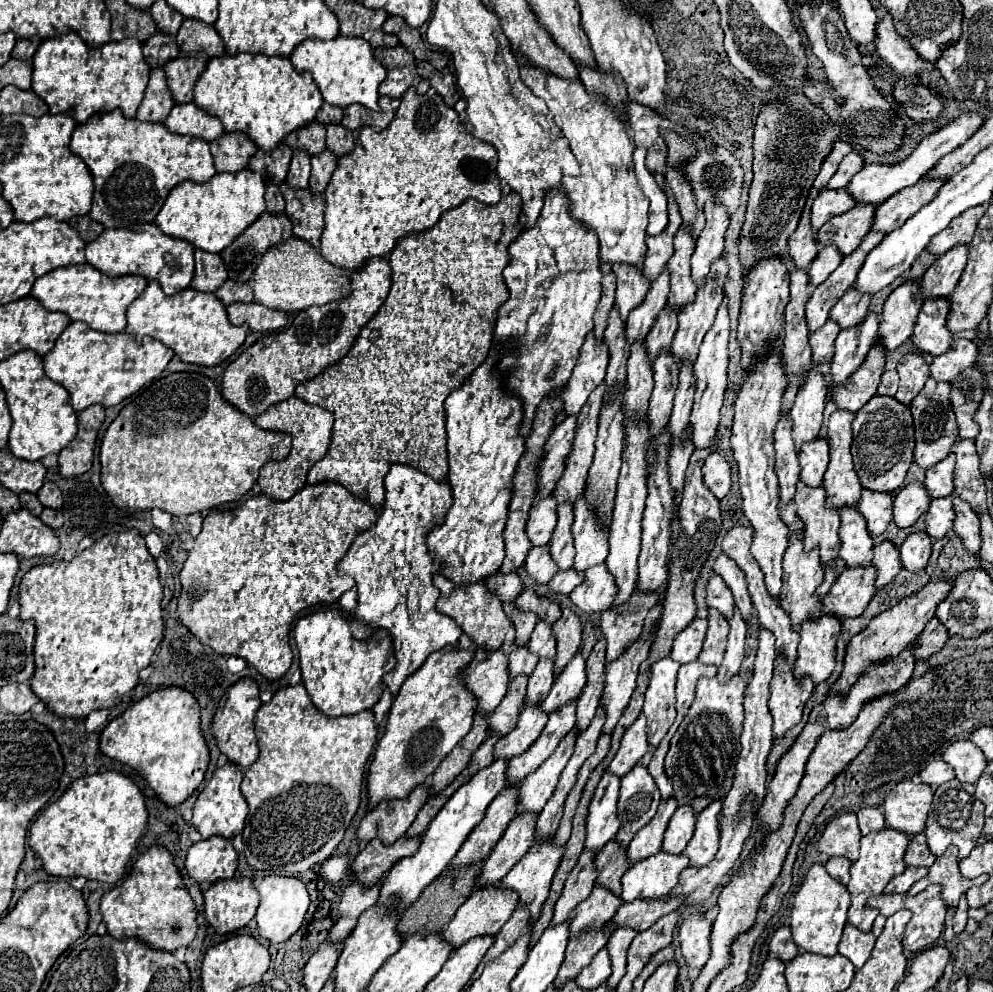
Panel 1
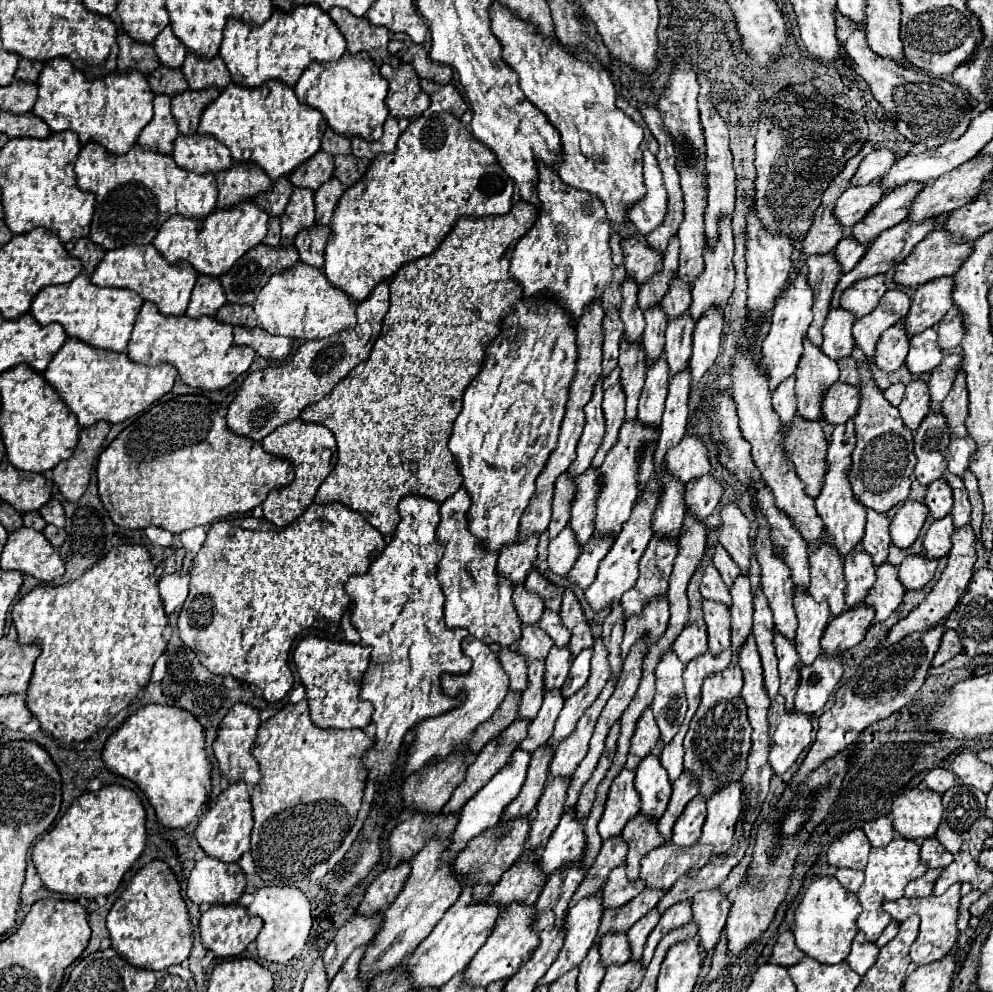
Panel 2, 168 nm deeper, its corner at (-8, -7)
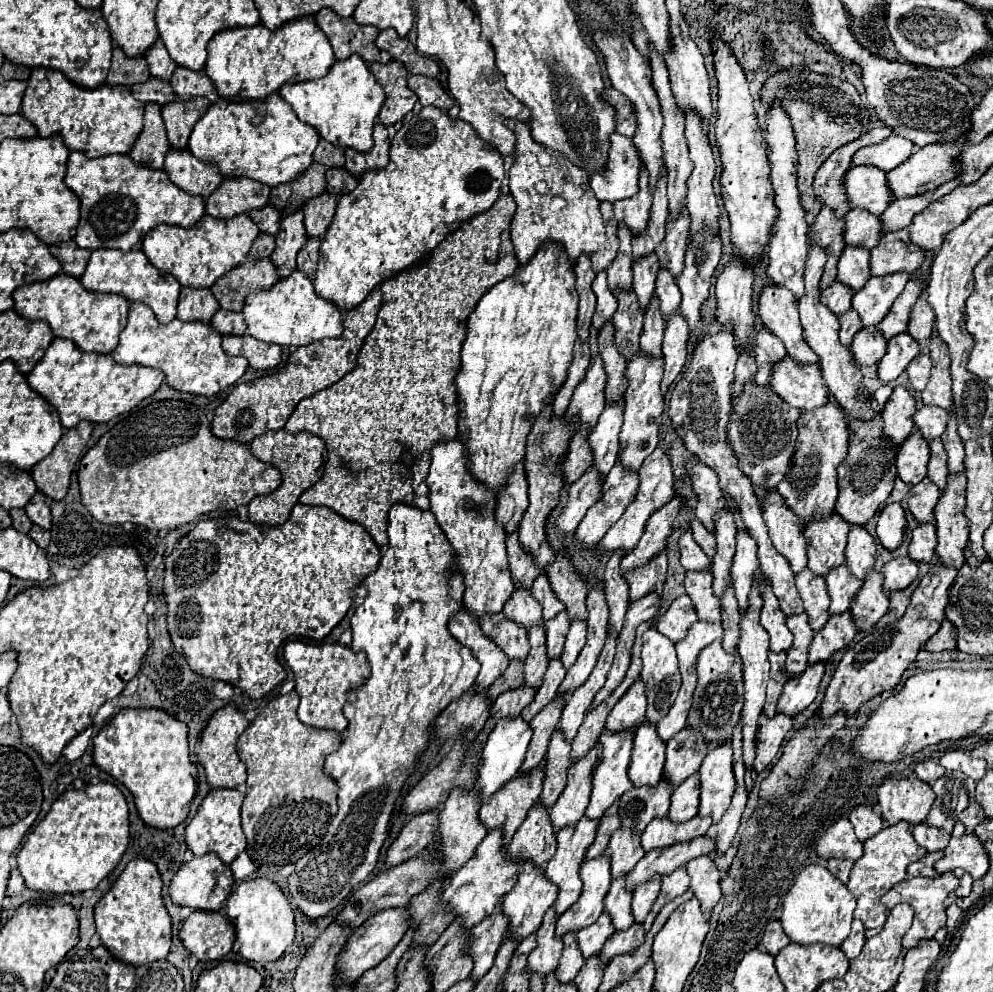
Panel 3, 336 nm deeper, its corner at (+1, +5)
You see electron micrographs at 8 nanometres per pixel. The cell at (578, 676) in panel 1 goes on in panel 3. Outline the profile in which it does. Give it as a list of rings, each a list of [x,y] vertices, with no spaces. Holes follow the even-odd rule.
[[[573,619],[571,629],[569,629],[569,635],[567,635],[565,649],[563,649],[563,655],[561,655],[561,661],[563,661],[563,665],[567,669],[575,663],[579,651],[585,645],[585,629],[587,629],[587,623],[583,619]]]

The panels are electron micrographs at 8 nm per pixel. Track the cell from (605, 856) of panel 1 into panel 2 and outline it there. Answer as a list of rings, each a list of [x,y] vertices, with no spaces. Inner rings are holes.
[[[638,813],[632,821],[626,823],[622,831],[622,839],[630,847],[626,855],[626,875],[630,881],[636,881],[640,873],[642,857],[654,847],[664,845],[664,837],[656,831],[656,823],[652,823],[652,819]]]

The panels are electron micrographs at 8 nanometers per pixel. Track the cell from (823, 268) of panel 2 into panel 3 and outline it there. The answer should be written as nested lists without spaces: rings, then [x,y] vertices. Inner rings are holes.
[[[825,205],[821,209],[821,213],[815,217],[815,223],[811,225],[809,237],[815,243],[823,245],[825,253],[827,253],[827,265],[825,265],[825,273],[821,277],[821,289],[825,289],[837,277],[839,255],[845,249],[845,243],[843,243],[843,219],[835,217],[831,207]]]

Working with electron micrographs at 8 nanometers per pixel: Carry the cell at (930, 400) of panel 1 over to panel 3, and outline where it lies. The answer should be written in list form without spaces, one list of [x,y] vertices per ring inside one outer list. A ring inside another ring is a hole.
[[[919,431],[907,437],[907,441],[899,447],[897,453],[897,475],[907,485],[917,485],[927,475],[927,459],[929,447]]]

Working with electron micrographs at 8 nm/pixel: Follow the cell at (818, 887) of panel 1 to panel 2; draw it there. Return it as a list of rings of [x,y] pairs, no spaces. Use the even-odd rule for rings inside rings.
[[[824,875],[812,881],[808,891],[804,893],[802,903],[796,909],[796,927],[794,927],[796,945],[808,957],[820,963],[842,963],[848,957],[852,939],[858,931],[856,917],[860,913],[862,913],[862,905],[858,903],[858,897],[846,891],[836,877]]]

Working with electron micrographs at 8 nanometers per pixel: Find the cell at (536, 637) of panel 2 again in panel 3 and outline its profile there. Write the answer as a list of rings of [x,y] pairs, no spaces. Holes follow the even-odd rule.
[[[515,587],[511,599],[507,599],[507,603],[503,605],[503,613],[515,621],[521,623],[523,627],[533,627],[539,621],[543,621],[541,611],[539,611],[539,603],[535,603],[535,597],[531,595],[531,591],[523,591],[523,587]]]

